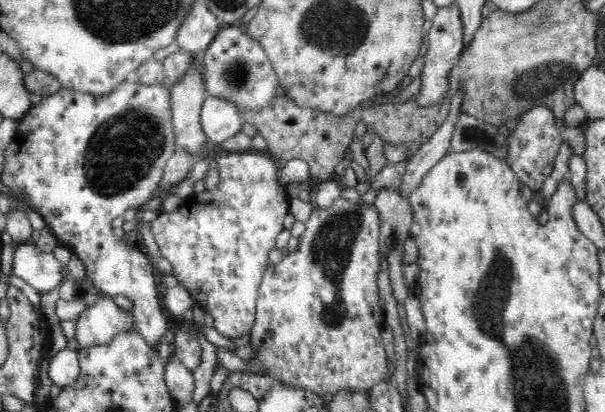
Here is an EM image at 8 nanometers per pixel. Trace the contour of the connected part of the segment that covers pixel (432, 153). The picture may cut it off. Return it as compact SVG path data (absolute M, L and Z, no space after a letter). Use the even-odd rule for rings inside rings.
M458 89L456 95L452 95L452 99L450 99L450 113L448 113L446 121L418 149L418 153L412 157L412 161L407 163L406 173L401 180L401 186L396 189L406 199L409 199L410 193L422 183L426 172L433 169L438 164L438 161L441 161L446 155L450 154L449 145L457 117L460 115L459 109L462 98L463 91Z

